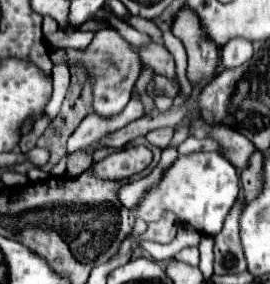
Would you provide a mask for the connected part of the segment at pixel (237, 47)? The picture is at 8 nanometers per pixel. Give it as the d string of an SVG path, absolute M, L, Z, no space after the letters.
M234 38L222 48L222 64L224 68L242 66L252 58L252 42L244 38Z

